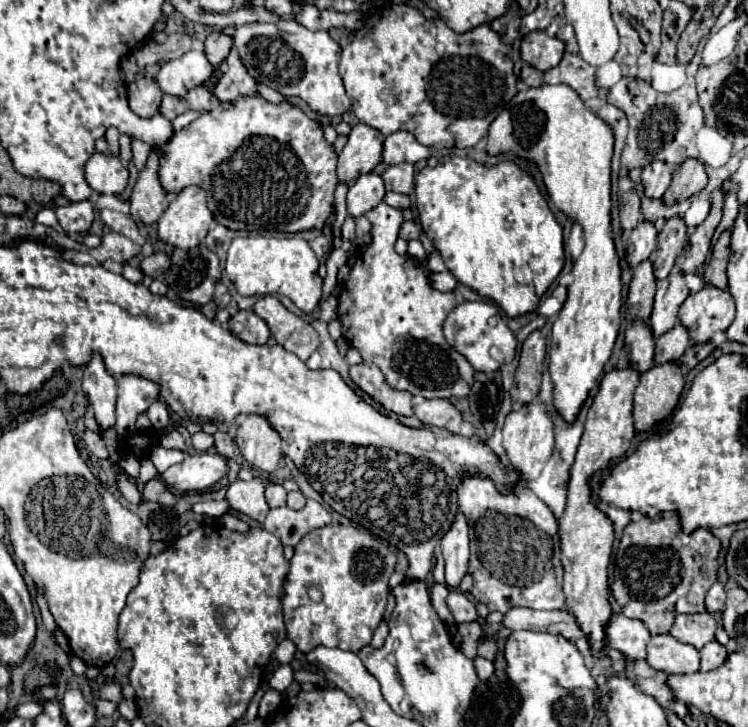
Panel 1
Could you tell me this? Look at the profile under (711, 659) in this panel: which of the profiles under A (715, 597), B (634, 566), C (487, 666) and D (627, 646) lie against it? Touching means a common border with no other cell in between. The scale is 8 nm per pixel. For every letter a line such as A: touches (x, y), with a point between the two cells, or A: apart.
A: apart
B: apart
C: apart
D: apart

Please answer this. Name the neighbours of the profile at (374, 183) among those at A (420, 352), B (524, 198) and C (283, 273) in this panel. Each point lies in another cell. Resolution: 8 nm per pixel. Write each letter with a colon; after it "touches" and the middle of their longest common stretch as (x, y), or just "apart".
A: touches (373, 208)
B: apart
C: apart

